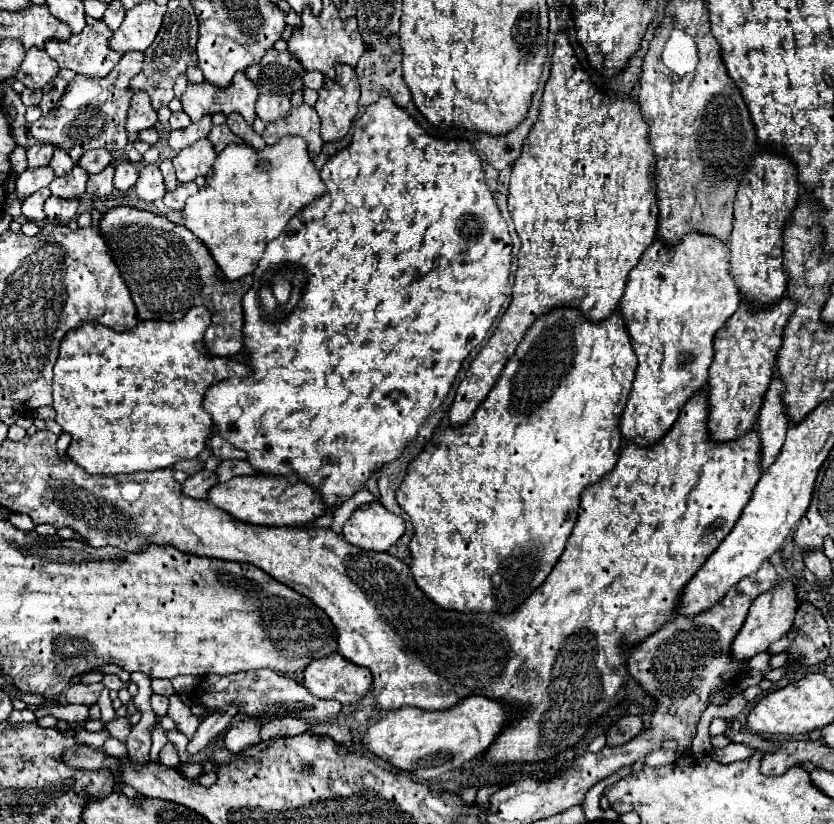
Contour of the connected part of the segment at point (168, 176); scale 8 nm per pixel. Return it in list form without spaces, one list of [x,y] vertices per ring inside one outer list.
[[[164,160],[160,162],[160,170],[162,170],[162,176],[164,176],[164,182],[166,182],[166,190],[174,190],[178,180],[176,180],[176,172],[172,168],[172,162],[170,160]]]

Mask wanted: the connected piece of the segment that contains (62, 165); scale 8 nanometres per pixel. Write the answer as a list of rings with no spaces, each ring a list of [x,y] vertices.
[[[56,148],[54,156],[50,160],[50,166],[54,168],[56,176],[66,176],[70,172],[70,168],[74,166],[74,160],[70,160],[70,156],[62,148]]]

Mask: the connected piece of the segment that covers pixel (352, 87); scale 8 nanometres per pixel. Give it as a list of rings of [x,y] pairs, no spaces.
[[[336,64],[336,78],[324,80],[324,86],[318,90],[318,102],[314,104],[322,120],[322,140],[334,142],[348,134],[352,120],[358,112],[360,84],[356,72],[348,64]]]

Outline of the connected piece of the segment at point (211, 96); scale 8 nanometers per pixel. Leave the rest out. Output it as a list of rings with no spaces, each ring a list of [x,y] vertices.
[[[236,72],[228,88],[212,86],[206,80],[200,84],[188,82],[188,88],[182,96],[182,108],[192,118],[192,122],[198,122],[204,114],[224,112],[228,116],[232,112],[238,112],[248,124],[252,124],[256,118],[256,98],[258,90],[252,80],[248,80],[244,72]]]

